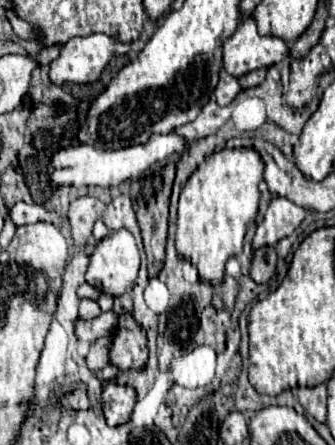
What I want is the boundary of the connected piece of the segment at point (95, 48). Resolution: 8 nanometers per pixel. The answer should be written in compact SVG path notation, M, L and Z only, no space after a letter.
M90 34L90 36L76 36L70 42L66 42L60 50L60 56L56 60L50 62L50 82L56 86L62 86L64 82L72 82L72 84L90 84L96 82L102 74L102 70L106 68L106 64L120 54L126 54L128 46L122 44L120 40L106 36L106 34Z

